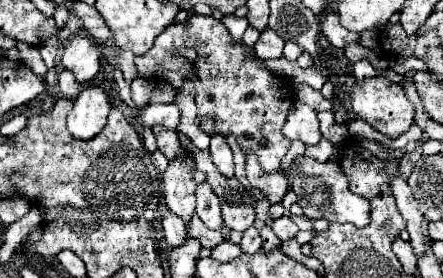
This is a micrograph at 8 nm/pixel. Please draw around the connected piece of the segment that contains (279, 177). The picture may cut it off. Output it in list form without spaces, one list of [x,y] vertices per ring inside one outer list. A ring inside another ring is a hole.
[[[253,153],[247,155],[247,179],[253,187],[261,189],[271,203],[279,203],[287,193],[285,173],[265,173]]]

